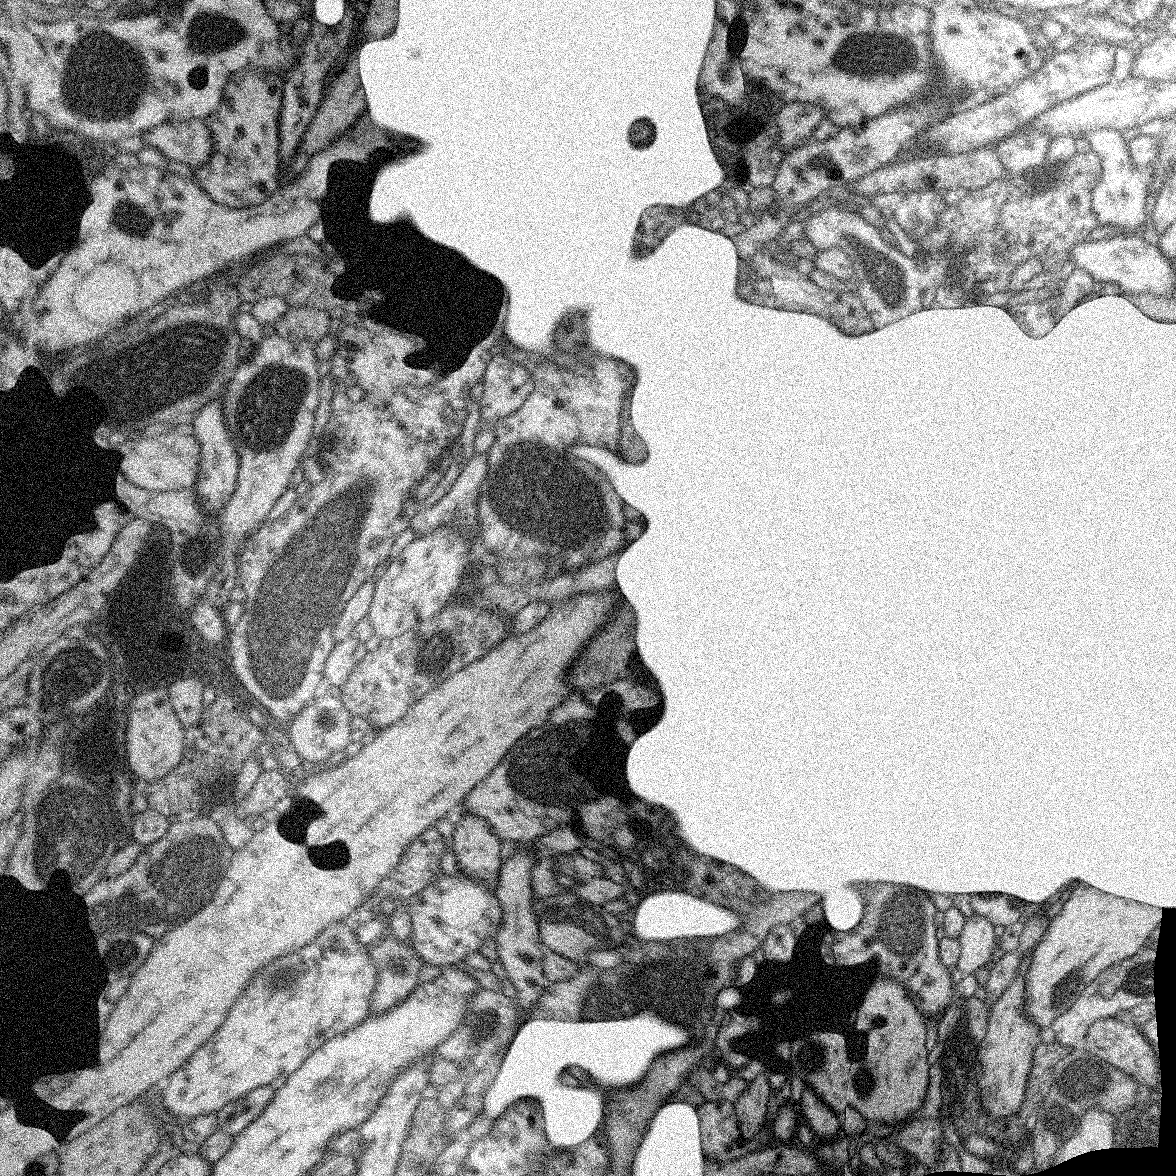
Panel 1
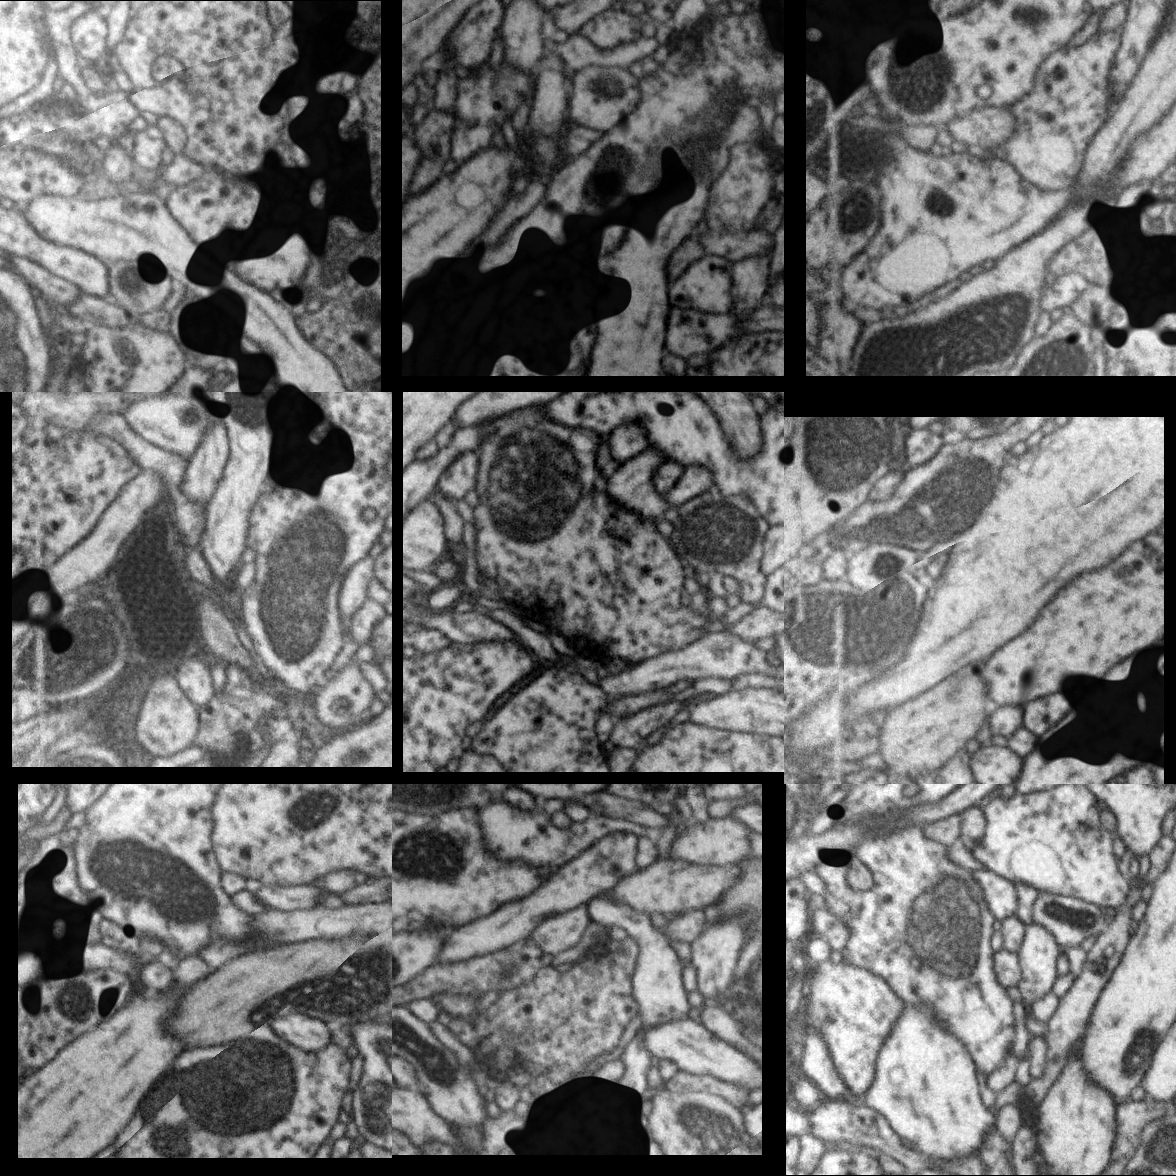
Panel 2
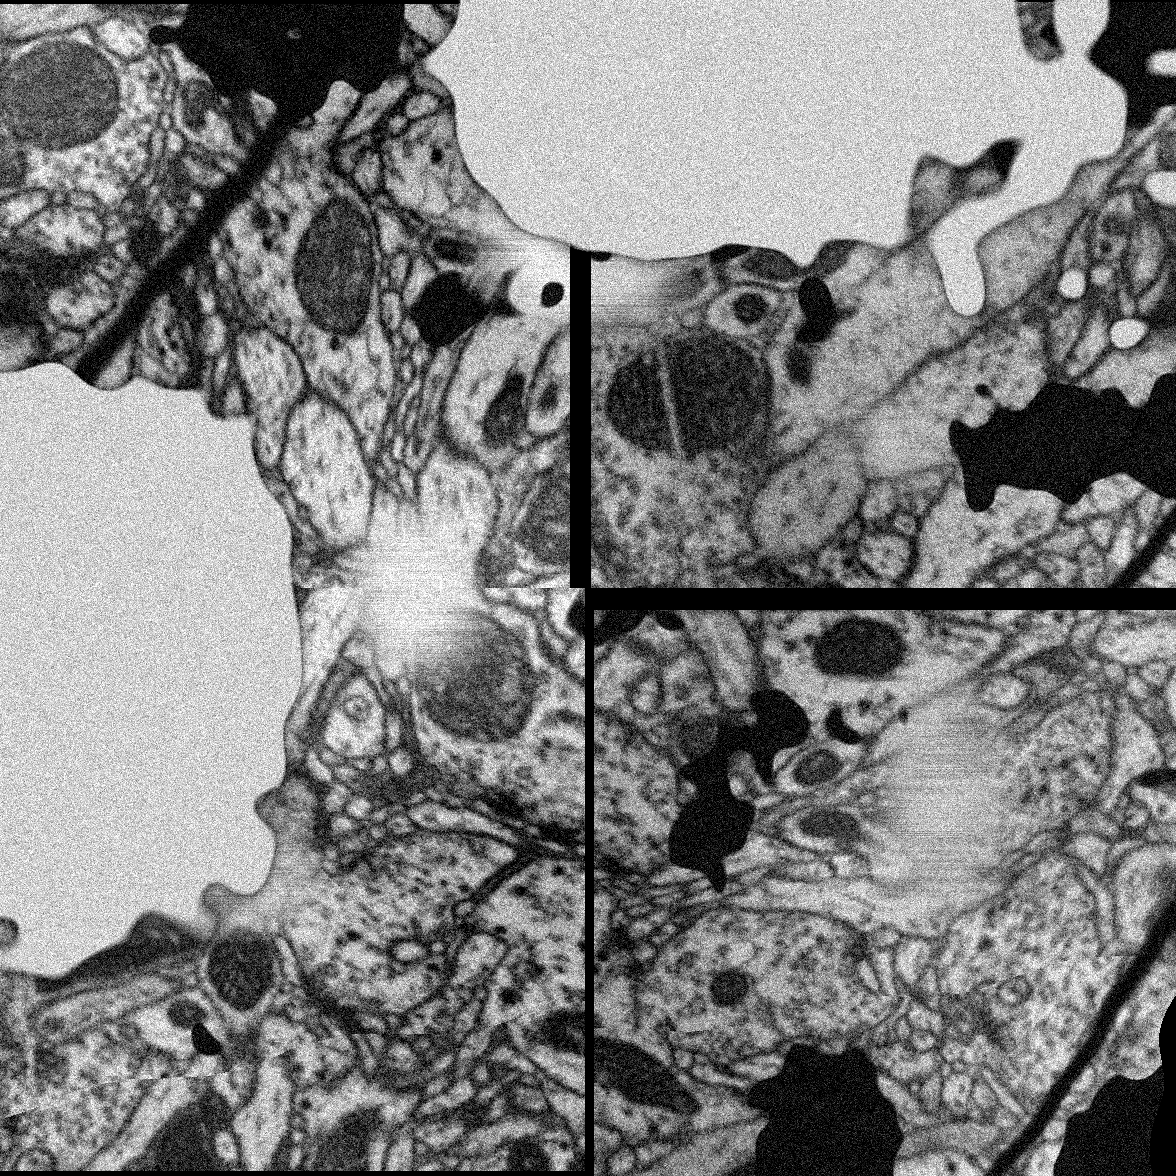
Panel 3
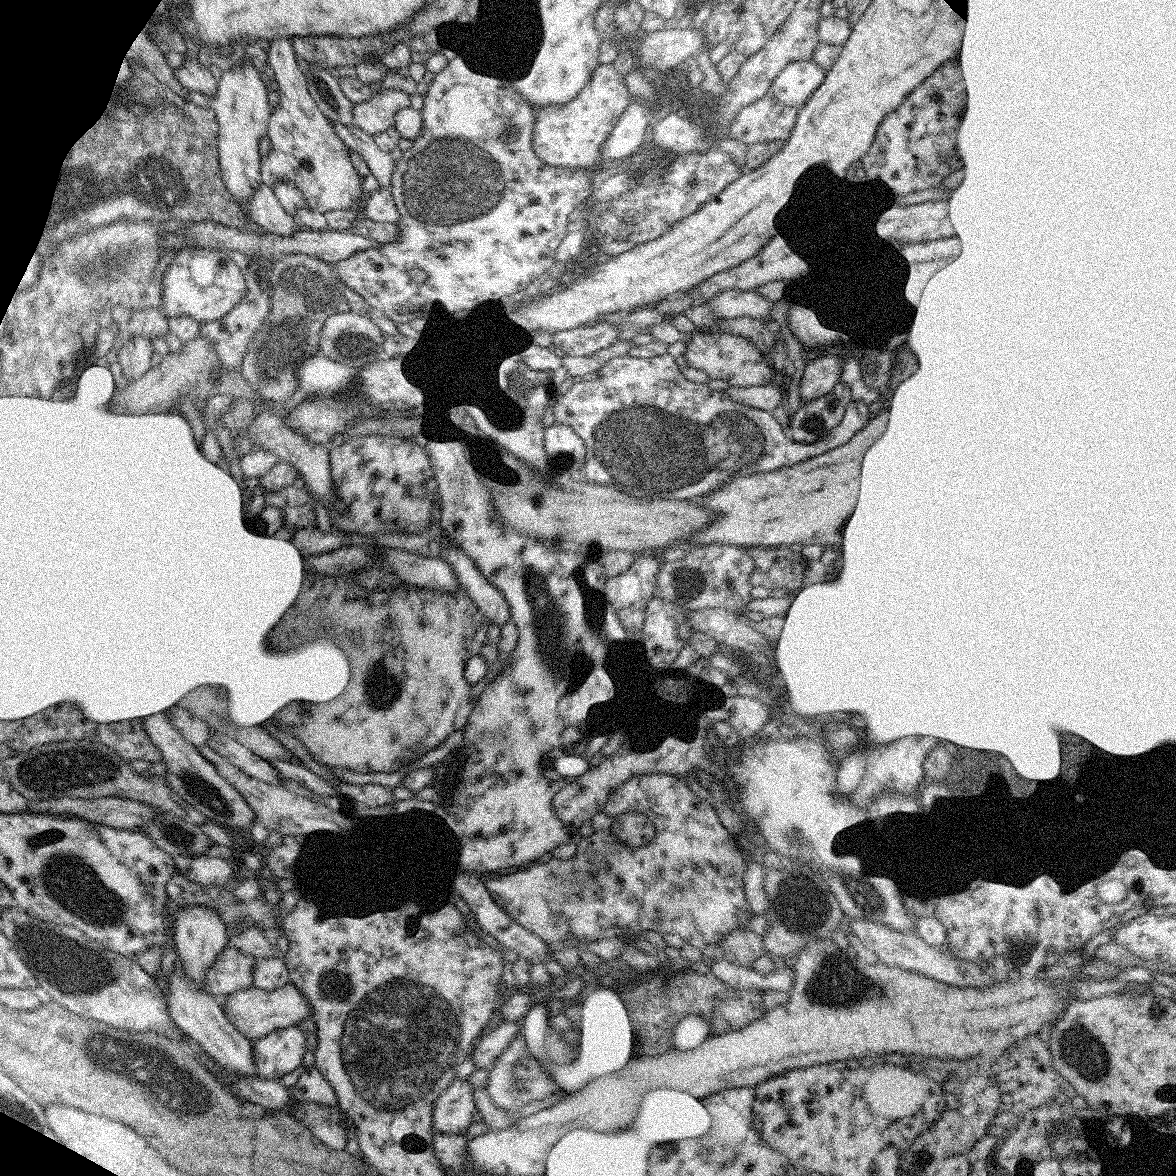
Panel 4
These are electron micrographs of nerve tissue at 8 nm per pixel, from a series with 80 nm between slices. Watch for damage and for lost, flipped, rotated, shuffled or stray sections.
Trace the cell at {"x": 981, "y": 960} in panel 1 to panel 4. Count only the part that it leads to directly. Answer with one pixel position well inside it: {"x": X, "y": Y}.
{"x": 369, "y": 119}

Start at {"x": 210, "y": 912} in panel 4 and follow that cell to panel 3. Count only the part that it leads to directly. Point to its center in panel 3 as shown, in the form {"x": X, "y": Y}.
{"x": 732, "y": 659}

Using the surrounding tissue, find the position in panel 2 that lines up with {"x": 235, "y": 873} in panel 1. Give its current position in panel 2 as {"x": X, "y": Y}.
{"x": 1009, "y": 494}

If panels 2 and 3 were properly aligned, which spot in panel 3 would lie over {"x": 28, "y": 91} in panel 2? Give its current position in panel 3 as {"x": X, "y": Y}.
{"x": 880, "y": 1019}

